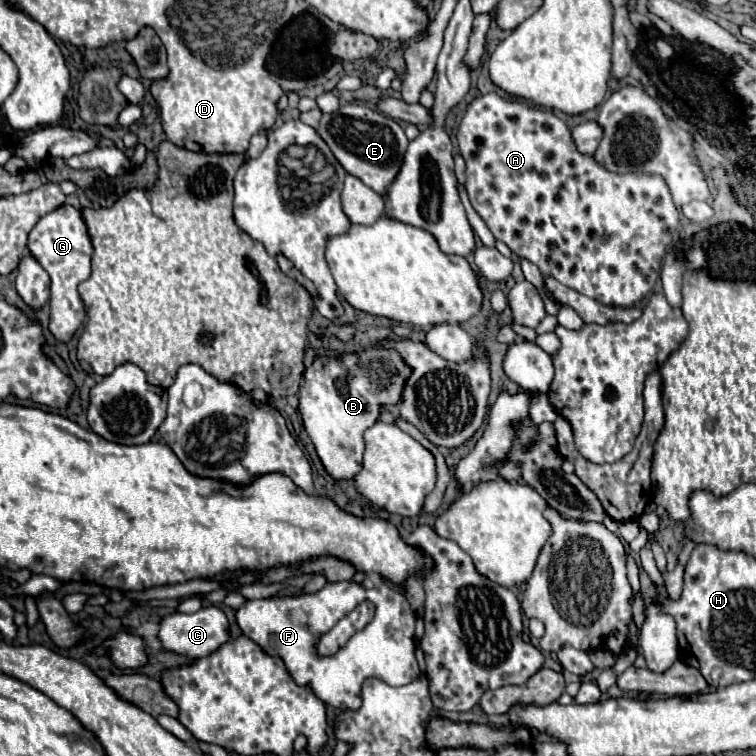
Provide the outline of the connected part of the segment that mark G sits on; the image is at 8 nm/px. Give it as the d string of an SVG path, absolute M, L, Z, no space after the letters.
M64 204L54 212L46 214L38 220L38 224L28 234L28 250L30 256L36 258L36 262L50 274L50 324L48 330L54 338L60 342L70 342L74 332L84 326L86 310L82 304L82 298L78 294L80 280L86 280L90 276L90 256L92 256L92 244L86 232L86 224L80 216L80 210Z

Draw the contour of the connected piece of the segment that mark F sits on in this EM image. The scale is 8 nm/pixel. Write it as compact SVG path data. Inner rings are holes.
M338 582L338 584L326 584L322 590L314 592L314 594L304 594L304 596L290 596L290 598L264 598L264 600L248 600L236 614L238 626L242 628L242 632L256 642L258 646L262 646L262 650L266 650L266 654L270 656L278 656L282 658L288 674L296 680L298 686L306 686L310 688L310 692L314 696L318 696L324 704L330 704L338 710L358 710L362 704L362 682L366 678L378 678L390 686L406 686L410 682L414 682L420 674L418 670L418 662L416 662L416 654L414 654L414 624L416 624L416 616L410 610L408 600L404 598L404 592L398 588L388 586L386 582L380 584L380 588L372 588L366 590L360 584L354 582ZM370 600L376 606L376 614L374 620L364 626L362 630L358 630L352 640L348 640L346 646L342 646L334 656L318 656L316 652L316 644L320 640L322 634L326 634L328 630L334 628L334 624L338 620L342 620L346 614L350 614L360 602Z

